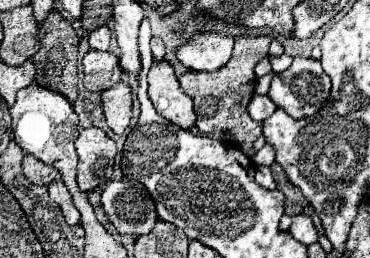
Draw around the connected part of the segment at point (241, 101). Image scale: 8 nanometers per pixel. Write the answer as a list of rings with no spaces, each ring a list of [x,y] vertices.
[[[233,56],[223,68],[211,74],[203,72],[187,72],[179,78],[181,88],[185,90],[187,96],[193,98],[195,104],[195,114],[197,114],[197,128],[201,134],[215,138],[217,132],[231,130],[233,140],[239,144],[239,148],[253,158],[251,144],[257,136],[261,136],[263,126],[259,122],[253,122],[247,114],[247,104],[255,92],[255,88],[243,88],[243,78],[239,78],[239,56]]]

